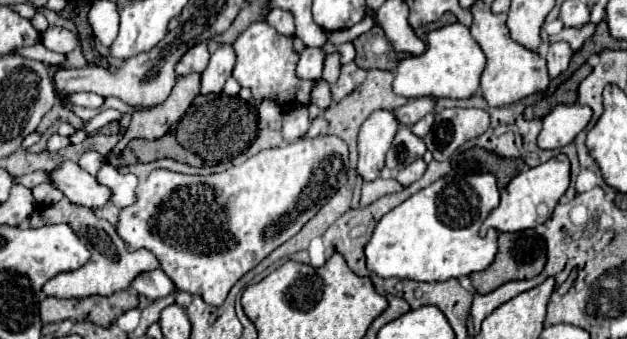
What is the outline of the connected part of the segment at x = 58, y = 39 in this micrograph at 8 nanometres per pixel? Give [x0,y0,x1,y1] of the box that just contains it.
[42,27,76,53]

